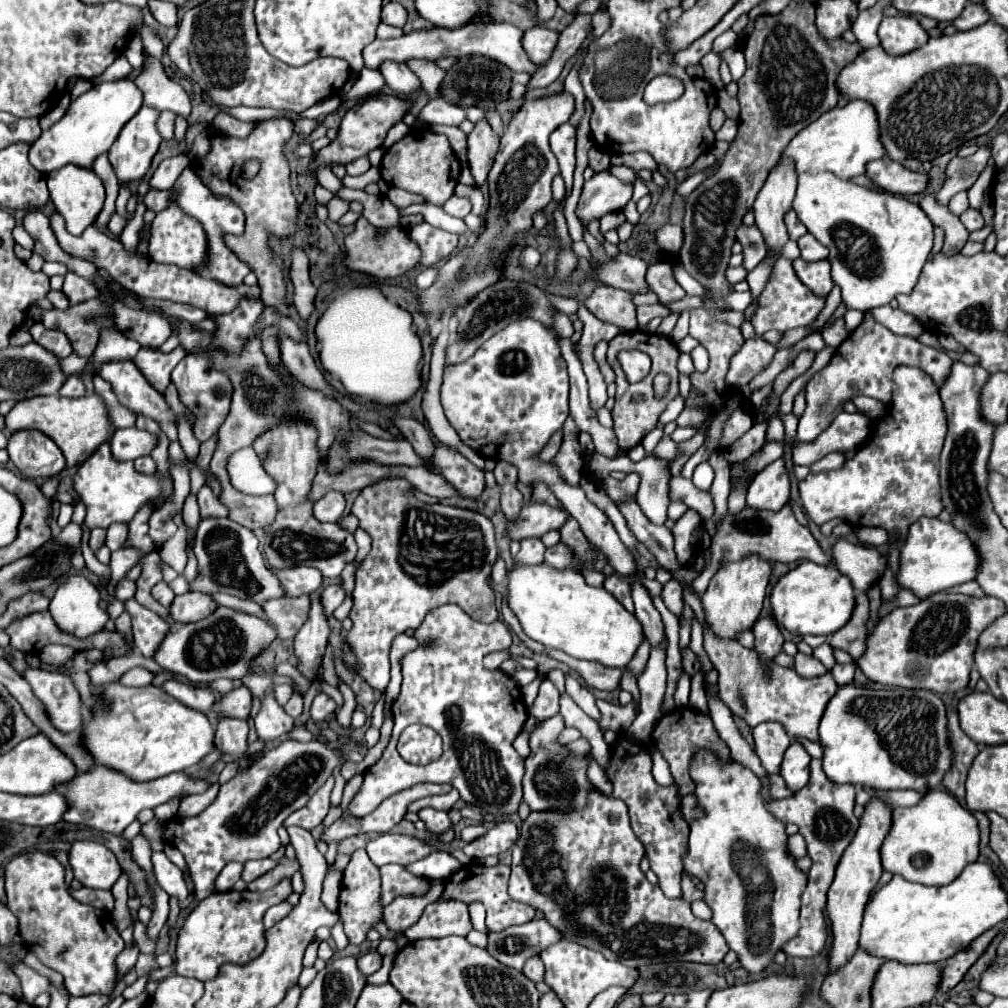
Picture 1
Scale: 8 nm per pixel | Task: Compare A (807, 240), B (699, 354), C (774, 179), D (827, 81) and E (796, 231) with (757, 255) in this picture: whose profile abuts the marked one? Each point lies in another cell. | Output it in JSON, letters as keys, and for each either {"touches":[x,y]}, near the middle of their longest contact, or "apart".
{"A":"apart","B":"apart","C":{"touches":[764,237]},"D":{"touches":[736,231]},"E":"apart"}

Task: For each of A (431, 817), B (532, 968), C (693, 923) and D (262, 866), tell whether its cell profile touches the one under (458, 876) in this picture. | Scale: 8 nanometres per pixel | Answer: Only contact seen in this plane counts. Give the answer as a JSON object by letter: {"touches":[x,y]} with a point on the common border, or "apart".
{"A":"apart","B":"apart","C":{"touches":[514,898]},"D":"apart"}

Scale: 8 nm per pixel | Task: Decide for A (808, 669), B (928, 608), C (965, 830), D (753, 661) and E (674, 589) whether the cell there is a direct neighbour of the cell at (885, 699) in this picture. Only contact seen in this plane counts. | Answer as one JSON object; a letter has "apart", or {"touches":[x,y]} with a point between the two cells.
{"A":"apart","B":{"touches":[916,689]},"C":{"touches":[931,789]},"D":{"touches":[822,713]},"E":"apart"}

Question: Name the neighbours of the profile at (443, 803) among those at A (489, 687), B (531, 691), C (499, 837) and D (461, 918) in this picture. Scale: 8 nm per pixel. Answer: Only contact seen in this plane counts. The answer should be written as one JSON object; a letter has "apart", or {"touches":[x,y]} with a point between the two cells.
{"A":{"touches":[457,791]},"B":"apart","C":"apart","D":"apart"}

